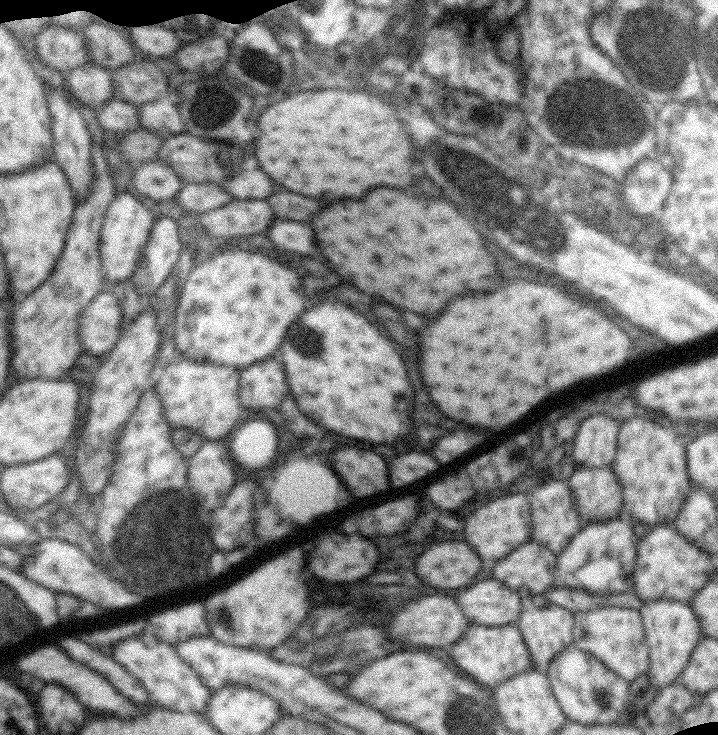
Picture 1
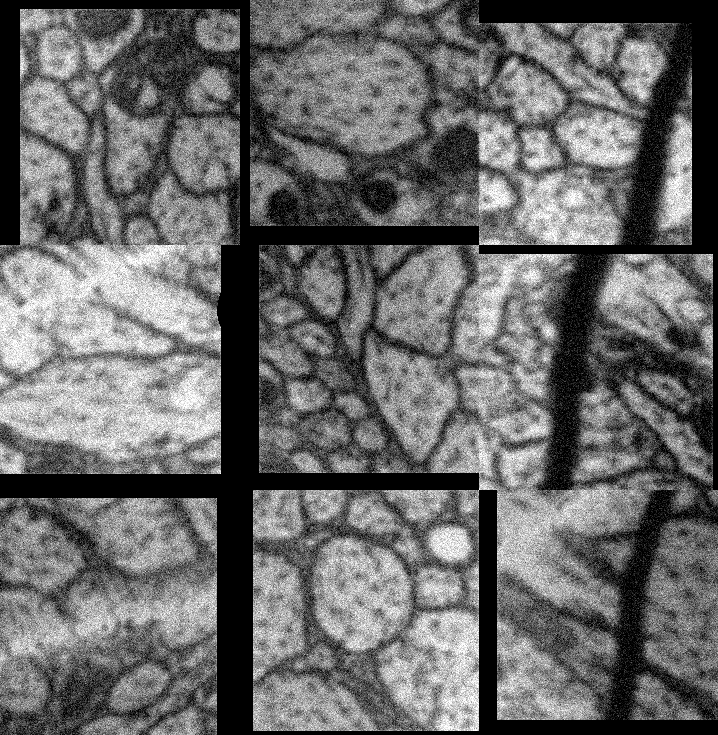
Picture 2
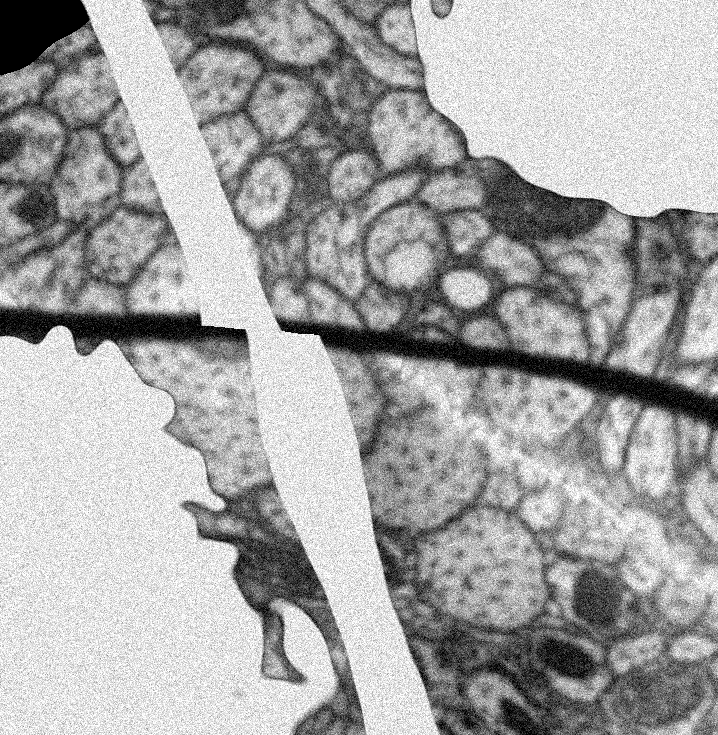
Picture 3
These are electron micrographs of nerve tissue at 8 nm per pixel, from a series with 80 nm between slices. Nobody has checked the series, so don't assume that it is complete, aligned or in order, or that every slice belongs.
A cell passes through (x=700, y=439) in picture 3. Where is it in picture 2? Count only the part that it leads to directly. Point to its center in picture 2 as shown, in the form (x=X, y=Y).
(x=191, y=228)

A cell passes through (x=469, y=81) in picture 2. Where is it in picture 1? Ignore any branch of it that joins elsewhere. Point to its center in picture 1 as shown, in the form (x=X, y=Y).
(x=253, y=184)

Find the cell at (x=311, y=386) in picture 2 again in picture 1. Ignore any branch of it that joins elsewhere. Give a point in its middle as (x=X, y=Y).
(x=164, y=118)

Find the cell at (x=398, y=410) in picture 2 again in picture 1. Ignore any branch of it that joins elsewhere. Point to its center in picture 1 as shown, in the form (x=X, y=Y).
(x=3, y=106)

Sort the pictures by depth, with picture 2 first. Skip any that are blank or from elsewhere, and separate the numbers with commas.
2, 3, 1

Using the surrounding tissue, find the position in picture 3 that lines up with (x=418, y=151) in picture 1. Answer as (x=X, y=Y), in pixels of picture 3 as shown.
(x=399, y=568)

